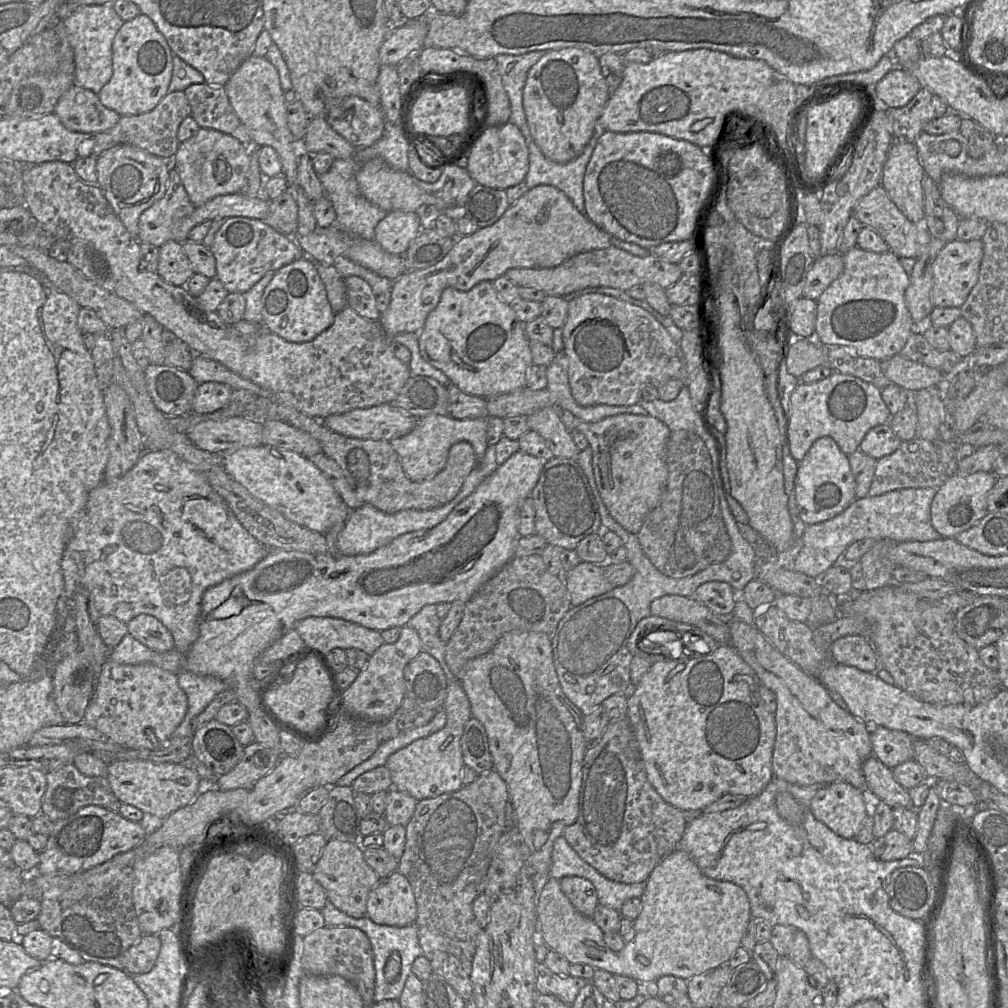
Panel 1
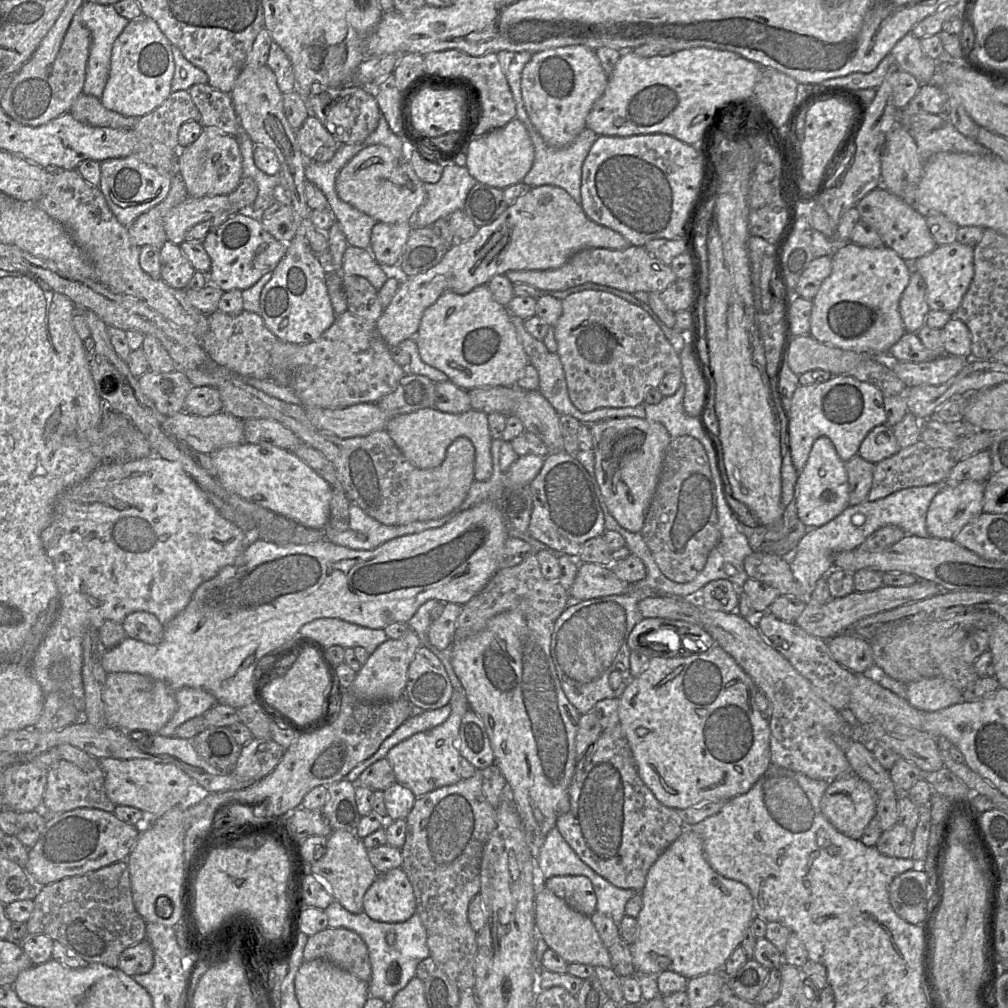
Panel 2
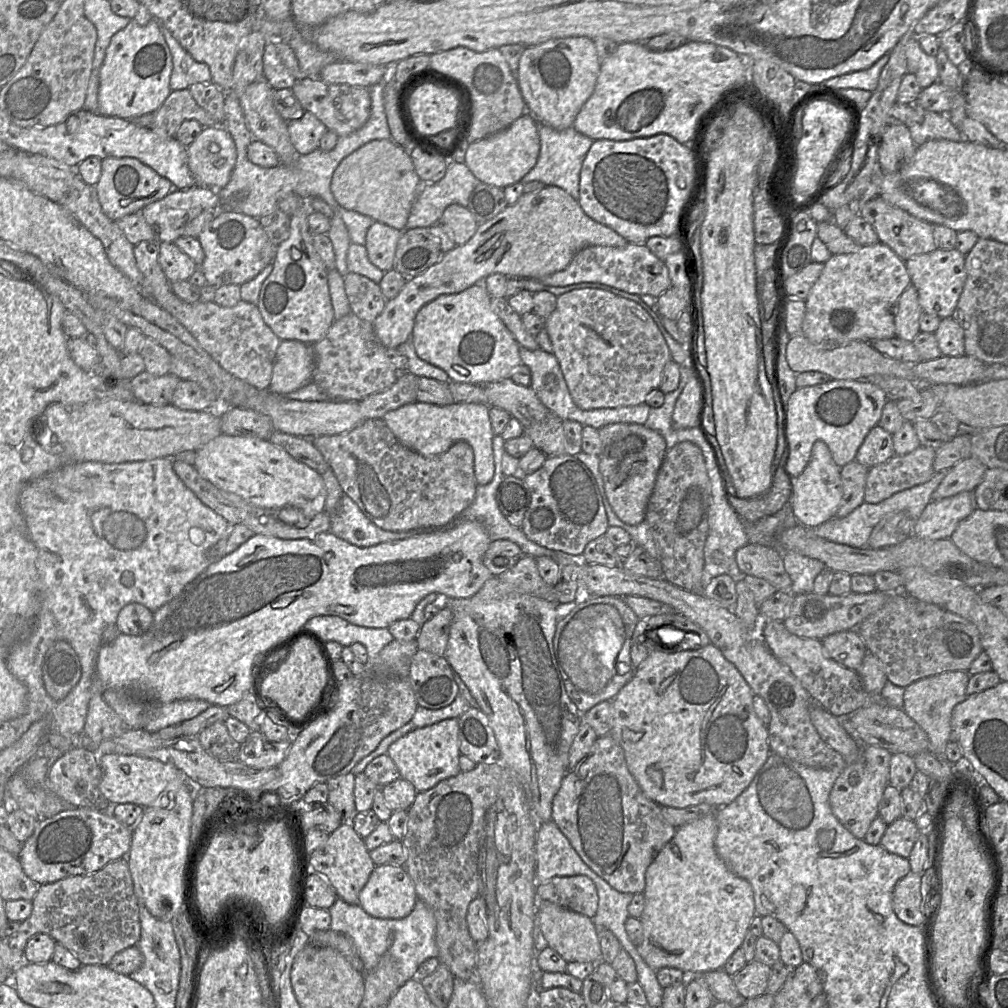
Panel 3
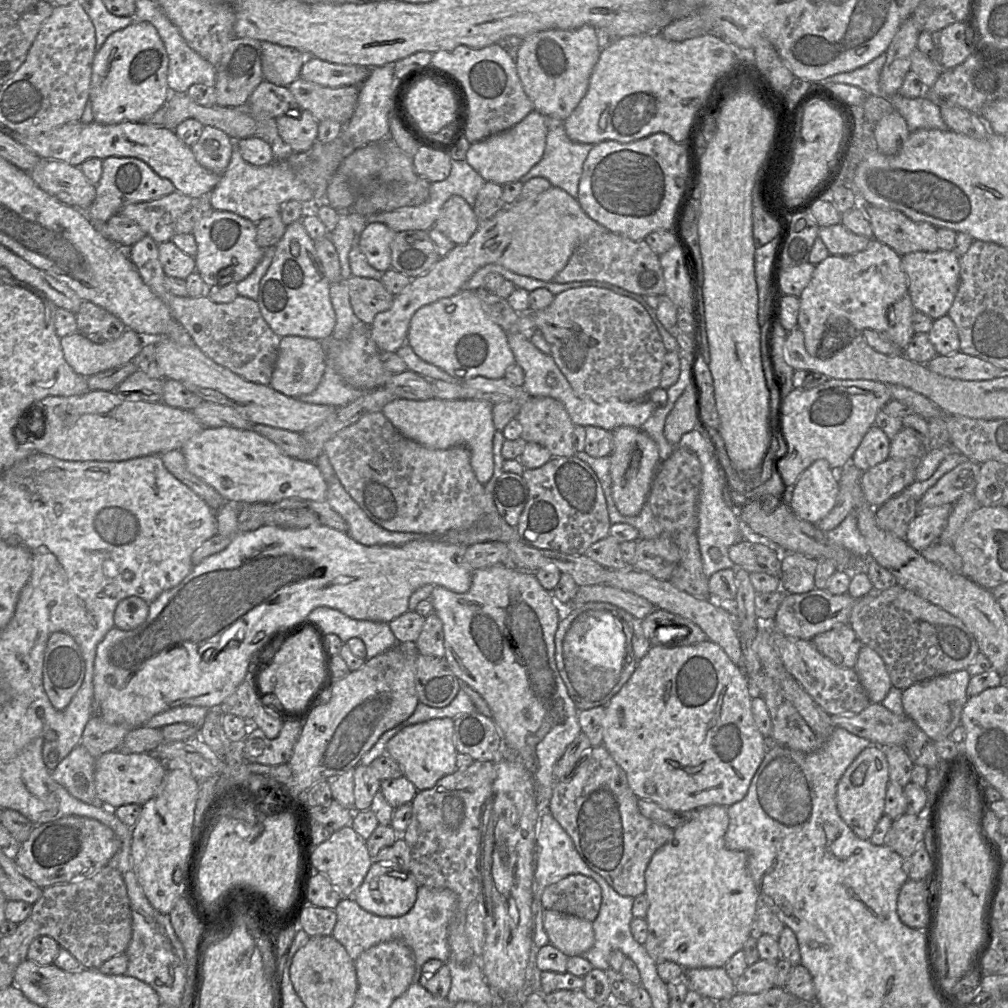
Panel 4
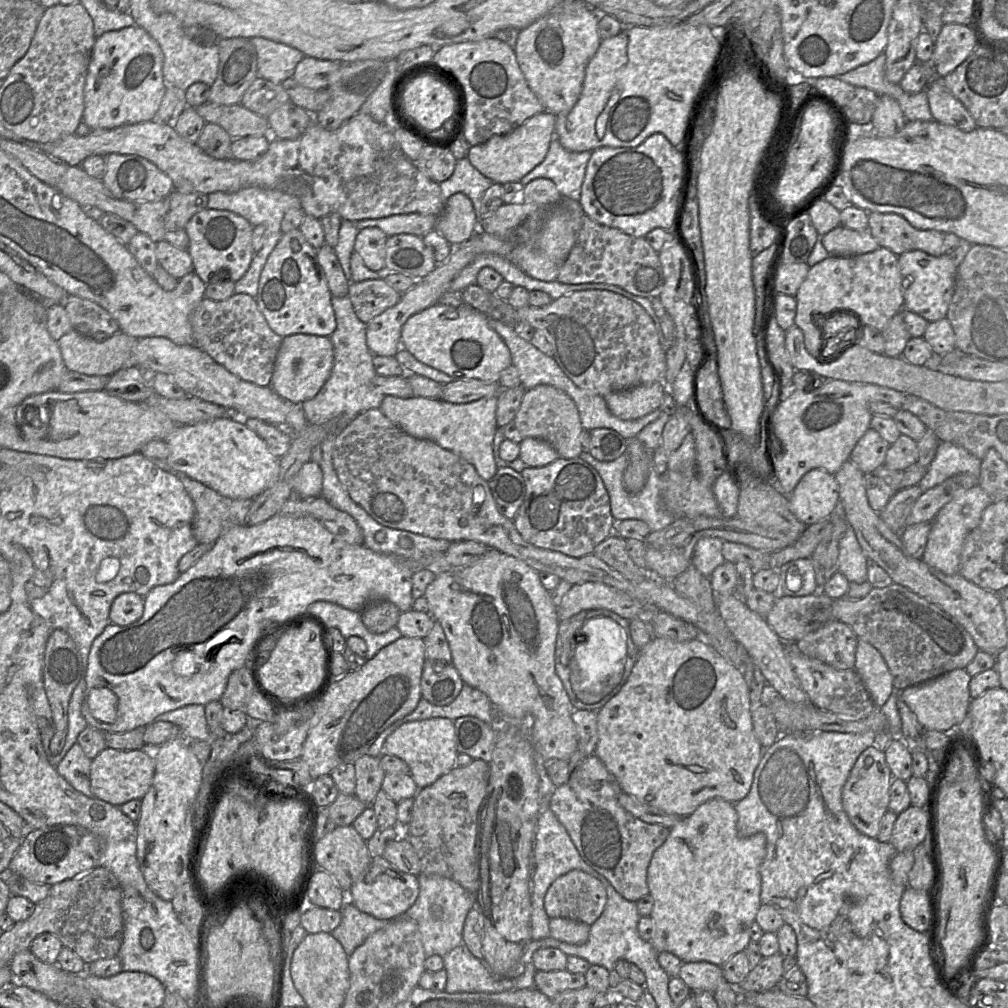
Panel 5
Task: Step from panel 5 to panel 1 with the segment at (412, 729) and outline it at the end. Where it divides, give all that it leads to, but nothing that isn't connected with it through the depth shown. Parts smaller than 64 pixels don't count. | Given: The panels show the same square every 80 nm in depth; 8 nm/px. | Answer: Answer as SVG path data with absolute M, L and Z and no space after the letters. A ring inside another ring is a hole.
M457 678L448 681L447 695L442 708L447 717L442 729L394 752L385 764L390 772L392 788L409 794L417 801L455 792L463 786L461 736L472 714L469 699Z

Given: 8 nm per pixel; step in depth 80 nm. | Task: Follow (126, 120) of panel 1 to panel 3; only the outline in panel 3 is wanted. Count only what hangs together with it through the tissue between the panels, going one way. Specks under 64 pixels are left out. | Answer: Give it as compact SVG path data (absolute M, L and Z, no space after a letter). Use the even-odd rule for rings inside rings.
M187 88L170 92L164 103L154 112L154 120L149 128L160 135L176 137L178 128L185 120L196 120L203 127L223 126L217 125L196 103Z

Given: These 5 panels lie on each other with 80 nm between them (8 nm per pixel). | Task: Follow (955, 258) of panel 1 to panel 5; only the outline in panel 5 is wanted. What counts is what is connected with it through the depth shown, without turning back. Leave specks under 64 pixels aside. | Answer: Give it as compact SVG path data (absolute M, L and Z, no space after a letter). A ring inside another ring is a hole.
M911 250L898 255L898 266L904 288L904 309L928 322L943 319L951 302L957 266L947 254L932 256L922 250Z

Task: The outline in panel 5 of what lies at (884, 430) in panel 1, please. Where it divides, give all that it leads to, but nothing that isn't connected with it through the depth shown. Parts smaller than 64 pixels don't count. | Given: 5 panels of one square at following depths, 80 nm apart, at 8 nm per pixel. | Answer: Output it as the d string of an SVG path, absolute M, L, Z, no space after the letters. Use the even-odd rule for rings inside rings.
M868 429L859 439L850 454L850 460L868 473L884 465L889 444L874 429Z

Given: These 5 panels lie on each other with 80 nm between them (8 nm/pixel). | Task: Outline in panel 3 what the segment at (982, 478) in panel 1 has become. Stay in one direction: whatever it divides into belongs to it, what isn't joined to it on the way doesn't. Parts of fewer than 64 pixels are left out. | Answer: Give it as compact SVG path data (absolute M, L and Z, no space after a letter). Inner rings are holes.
M974 491L931 500L913 527L913 534L923 539L950 538L958 524L977 508Z

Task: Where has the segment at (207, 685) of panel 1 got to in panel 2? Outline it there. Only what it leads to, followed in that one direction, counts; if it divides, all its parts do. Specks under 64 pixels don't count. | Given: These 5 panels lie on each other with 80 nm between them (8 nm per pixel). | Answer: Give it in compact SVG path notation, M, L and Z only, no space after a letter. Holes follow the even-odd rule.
M182 687L175 691L177 710L172 718L158 731L162 736L171 736L175 729L196 716L205 714L217 702L216 697L203 689Z

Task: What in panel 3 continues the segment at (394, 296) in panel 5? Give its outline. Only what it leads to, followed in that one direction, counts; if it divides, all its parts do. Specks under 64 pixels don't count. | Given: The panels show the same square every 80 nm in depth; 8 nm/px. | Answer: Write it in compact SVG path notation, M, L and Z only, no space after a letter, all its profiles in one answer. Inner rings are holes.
M352 272L343 278L351 313L373 324L387 304L380 285L366 276Z

